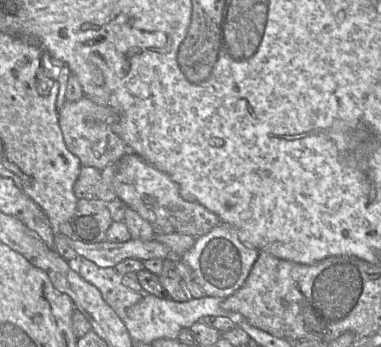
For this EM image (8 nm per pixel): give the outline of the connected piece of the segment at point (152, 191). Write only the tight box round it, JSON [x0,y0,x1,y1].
[114,152,221,238]

